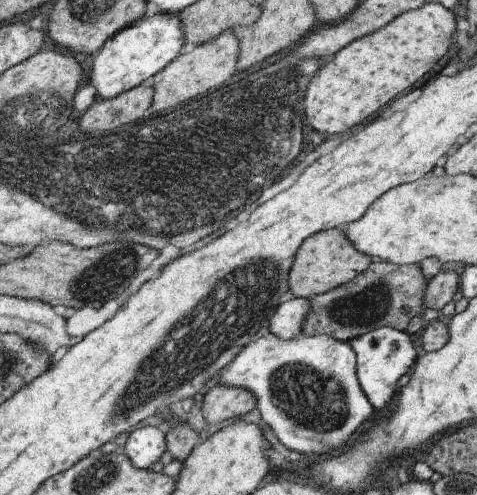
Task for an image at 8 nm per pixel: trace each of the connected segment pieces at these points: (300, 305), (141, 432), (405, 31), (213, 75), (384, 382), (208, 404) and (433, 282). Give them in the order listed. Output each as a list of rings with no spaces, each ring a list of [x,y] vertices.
[[[295,297],[278,306],[276,313],[270,316],[270,334],[280,339],[290,339],[302,335],[303,322],[308,320],[308,299]]]
[[[154,426],[138,428],[128,436],[124,454],[138,469],[148,469],[161,460],[167,450],[164,432]]]
[[[427,1],[378,31],[350,42],[312,78],[303,101],[306,121],[314,130],[329,135],[344,133],[368,121],[394,96],[437,69],[449,49],[457,44],[456,20],[451,10]]]
[[[225,29],[217,38],[209,42],[185,49],[175,60],[172,60],[150,79],[155,94],[149,115],[168,112],[171,110],[170,108],[179,106],[186,100],[200,98],[202,95],[208,94],[209,90],[214,91],[222,87],[238,72],[239,51],[239,38],[232,29]]]
[[[381,327],[349,341],[356,354],[360,387],[372,407],[382,408],[392,398],[398,378],[410,373],[414,367],[418,356],[409,335],[406,331]]]
[[[222,383],[212,386],[202,398],[202,415],[212,425],[235,416],[244,416],[257,406],[257,399],[251,391],[243,387],[228,387]]]
[[[439,272],[436,277],[428,280],[423,306],[425,309],[441,310],[452,301],[456,291],[459,289],[459,278],[457,272]]]

